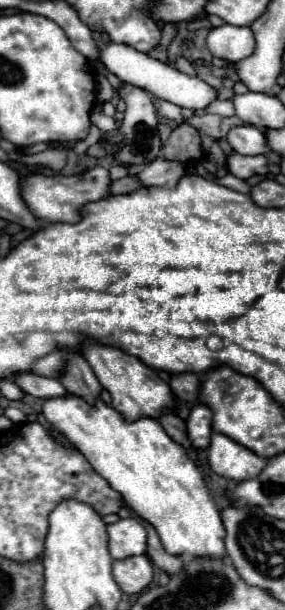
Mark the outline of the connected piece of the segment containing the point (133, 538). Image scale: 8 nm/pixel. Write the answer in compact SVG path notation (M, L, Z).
M119 519L107 525L109 551L113 559L127 559L133 555L143 555L147 549L147 531L139 519Z

